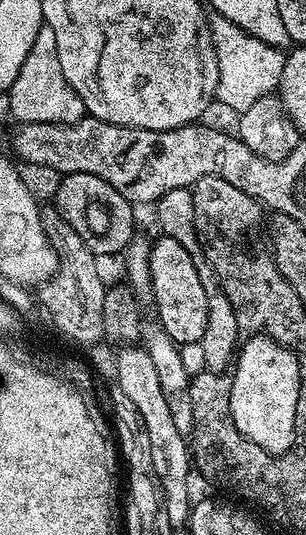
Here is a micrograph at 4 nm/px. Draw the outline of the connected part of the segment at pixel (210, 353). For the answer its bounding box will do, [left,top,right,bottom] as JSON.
[155,188,239,374]

